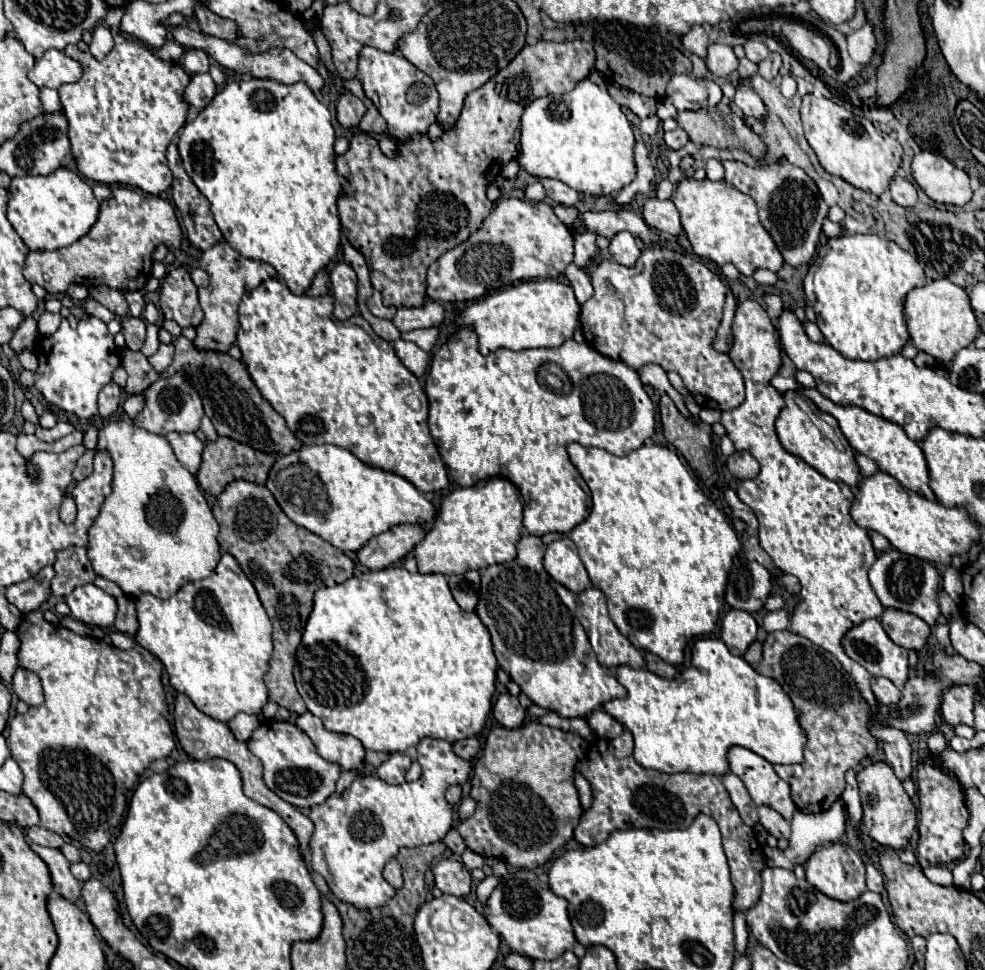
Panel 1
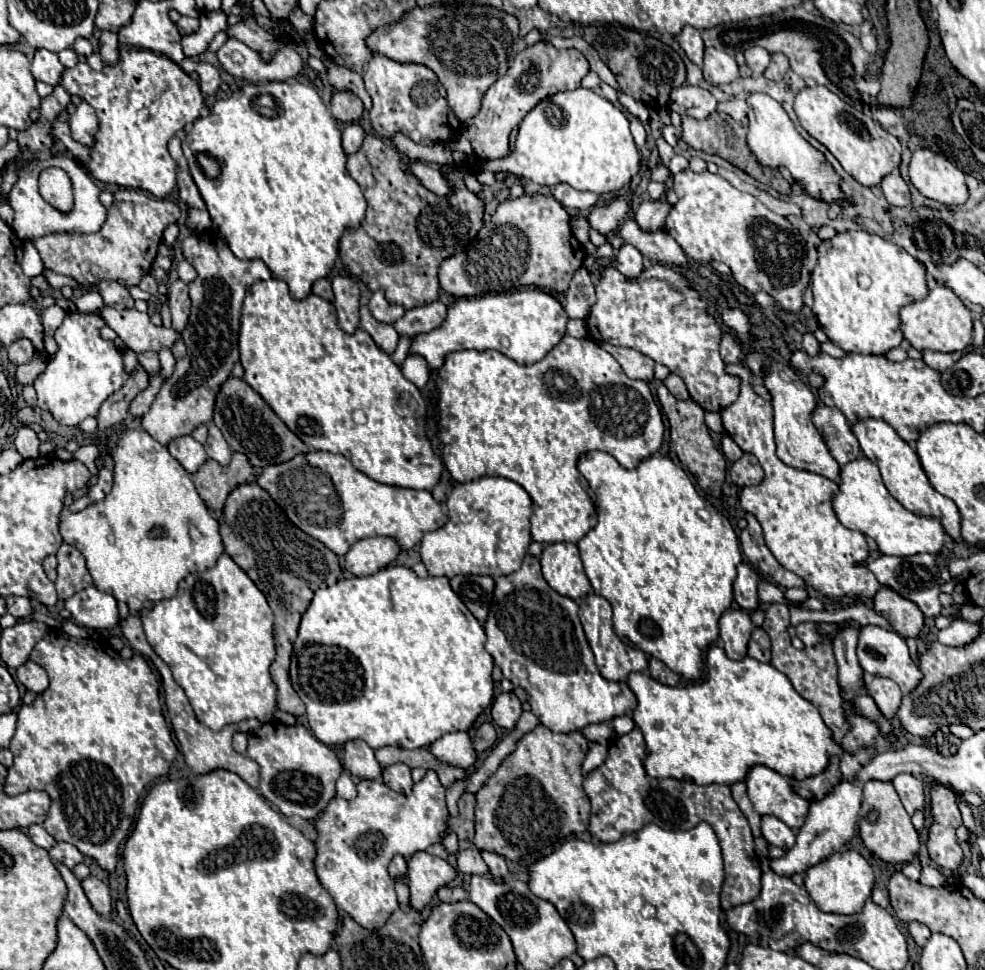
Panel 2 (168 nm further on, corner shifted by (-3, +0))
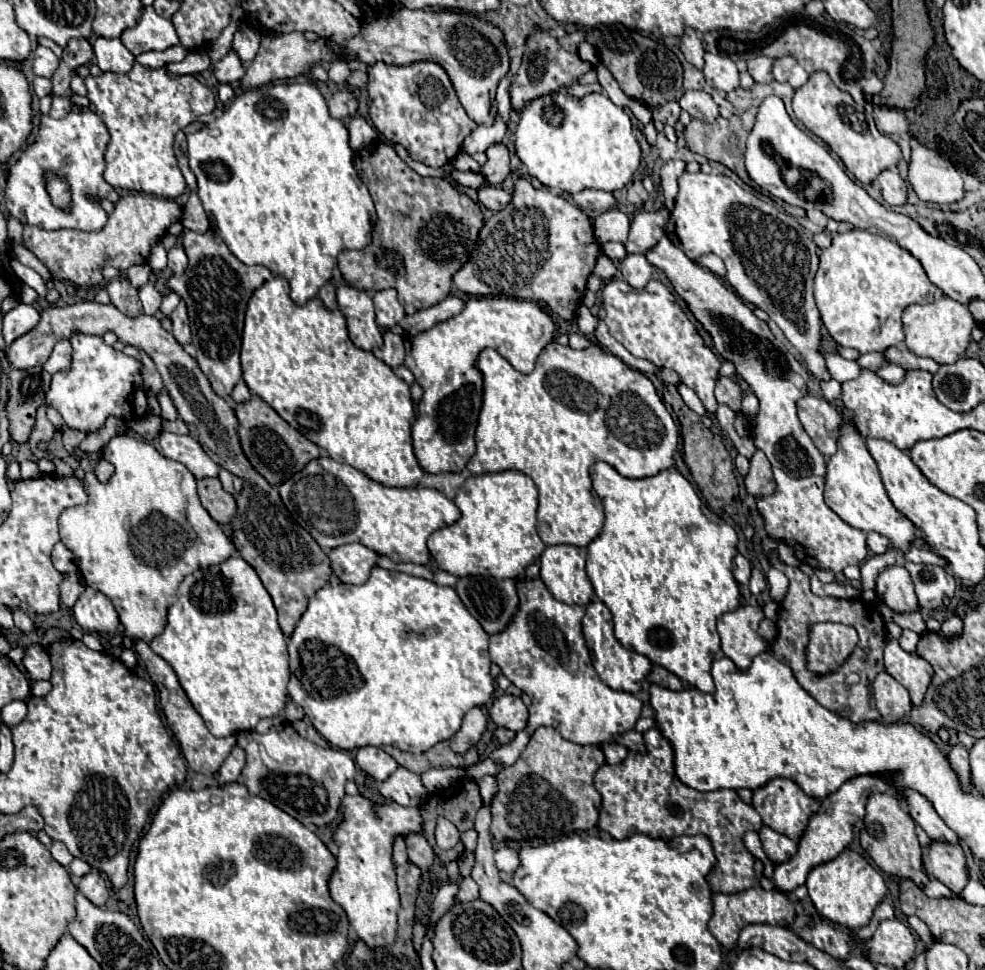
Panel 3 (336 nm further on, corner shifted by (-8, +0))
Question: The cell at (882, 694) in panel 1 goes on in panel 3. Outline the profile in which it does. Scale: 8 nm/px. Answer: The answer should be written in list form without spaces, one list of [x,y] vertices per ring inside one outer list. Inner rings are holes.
[[[879,672],[871,682],[875,706],[885,722],[899,722],[911,710],[909,692],[887,672]]]

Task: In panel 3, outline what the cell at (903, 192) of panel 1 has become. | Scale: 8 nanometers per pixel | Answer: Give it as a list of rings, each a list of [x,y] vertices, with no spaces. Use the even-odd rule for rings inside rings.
[[[887,168],[879,174],[879,184],[881,184],[881,194],[887,204],[891,206],[903,206],[907,202],[907,184],[899,176],[897,168]]]

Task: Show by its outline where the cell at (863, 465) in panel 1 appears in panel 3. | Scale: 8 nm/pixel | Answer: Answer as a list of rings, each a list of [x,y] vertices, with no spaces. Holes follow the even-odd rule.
[[[807,394],[799,398],[797,414],[813,444],[825,458],[829,458],[837,450],[835,442],[839,438],[839,426],[841,426],[839,410],[831,406],[825,398]]]

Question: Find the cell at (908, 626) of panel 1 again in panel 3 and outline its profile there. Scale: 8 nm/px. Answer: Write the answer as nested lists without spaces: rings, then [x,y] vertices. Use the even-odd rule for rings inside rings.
[[[901,564],[887,566],[877,576],[877,596],[883,604],[893,608],[895,612],[911,612],[917,610],[919,602],[913,590],[913,582],[909,578],[909,572]]]

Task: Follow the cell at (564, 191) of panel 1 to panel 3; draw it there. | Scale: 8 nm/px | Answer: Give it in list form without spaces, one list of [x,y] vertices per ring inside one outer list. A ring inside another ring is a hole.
[[[583,190],[579,194],[573,194],[573,202],[591,214],[599,214],[605,212],[609,208],[615,206],[615,196],[611,192],[603,192],[603,190]]]

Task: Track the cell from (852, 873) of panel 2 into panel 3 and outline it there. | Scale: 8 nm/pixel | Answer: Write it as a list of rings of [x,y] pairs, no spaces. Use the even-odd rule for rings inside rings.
[[[843,850],[837,858],[815,866],[809,872],[809,878],[805,882],[809,890],[809,898],[815,904],[817,912],[827,918],[829,922],[847,928],[847,930],[859,930],[869,924],[875,906],[885,898],[887,886],[881,878],[881,874],[857,852]]]

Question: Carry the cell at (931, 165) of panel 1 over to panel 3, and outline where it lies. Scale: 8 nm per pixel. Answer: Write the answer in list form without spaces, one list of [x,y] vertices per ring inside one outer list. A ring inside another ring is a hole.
[[[913,142],[909,162],[909,182],[923,202],[949,204],[963,198],[963,180],[955,166],[935,150]]]

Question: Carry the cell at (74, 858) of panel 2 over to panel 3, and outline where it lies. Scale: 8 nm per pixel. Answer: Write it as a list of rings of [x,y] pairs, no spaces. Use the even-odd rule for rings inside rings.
[[[53,842],[53,846],[51,846],[51,854],[53,854],[53,858],[61,864],[61,866],[69,866],[71,864],[71,860],[73,860],[73,856],[69,854],[69,850],[67,850],[67,846],[63,844],[63,842]]]

